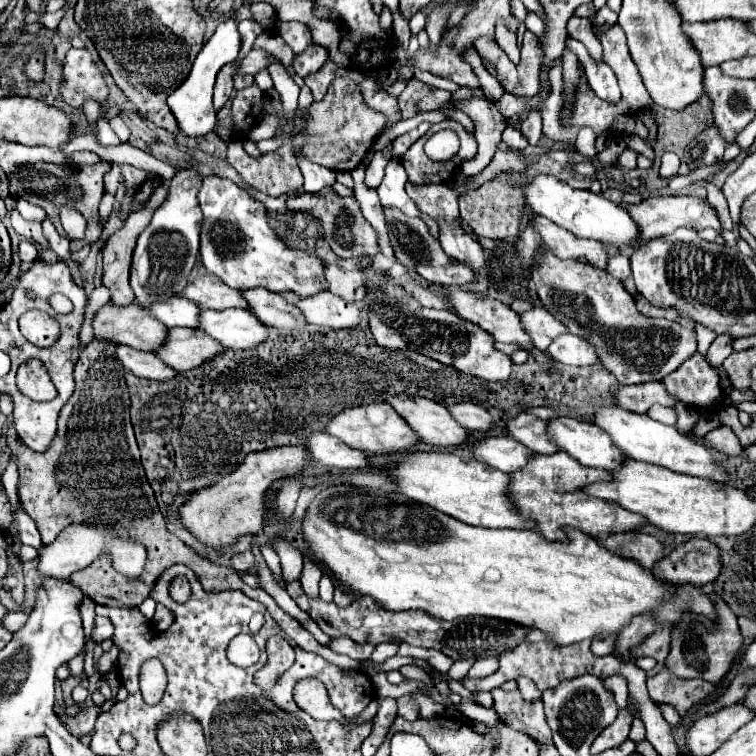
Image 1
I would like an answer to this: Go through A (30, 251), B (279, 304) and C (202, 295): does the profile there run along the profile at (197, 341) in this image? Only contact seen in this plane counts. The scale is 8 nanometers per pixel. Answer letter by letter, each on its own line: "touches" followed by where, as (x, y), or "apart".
A: apart
B: apart
C: apart

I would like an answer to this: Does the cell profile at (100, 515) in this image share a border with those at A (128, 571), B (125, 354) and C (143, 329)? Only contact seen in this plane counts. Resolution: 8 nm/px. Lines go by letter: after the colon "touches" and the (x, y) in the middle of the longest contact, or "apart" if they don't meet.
A: touches (105, 555)
B: touches (119, 359)
C: touches (106, 339)

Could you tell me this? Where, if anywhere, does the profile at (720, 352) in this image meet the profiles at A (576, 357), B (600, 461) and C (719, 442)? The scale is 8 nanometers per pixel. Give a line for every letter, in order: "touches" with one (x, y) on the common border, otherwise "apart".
A: apart
B: apart
C: apart

